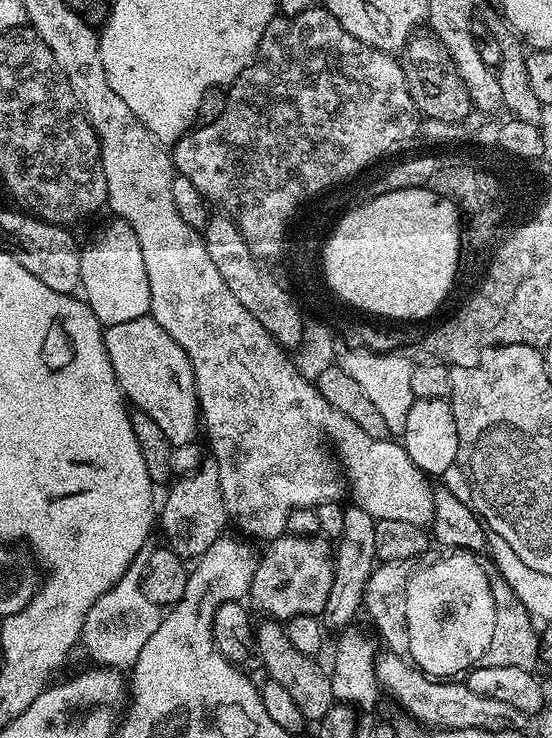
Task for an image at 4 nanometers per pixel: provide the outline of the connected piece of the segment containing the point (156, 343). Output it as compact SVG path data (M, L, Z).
M148 314L105 327L104 345L127 403L133 409L150 414L174 446L193 443L197 439L196 432L198 436L201 431L202 421L194 370L186 350L182 350L182 346L178 346L178 342Z

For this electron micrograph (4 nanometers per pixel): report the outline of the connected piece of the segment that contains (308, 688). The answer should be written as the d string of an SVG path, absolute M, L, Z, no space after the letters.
M264 622L255 629L254 632L254 652L259 663L264 665L269 677L278 682L294 698L294 703L304 716L305 721L319 722L334 705L331 692L331 682L329 673L324 672L316 665L317 661L311 656L301 654L290 643L290 638L286 638L286 630L276 622Z

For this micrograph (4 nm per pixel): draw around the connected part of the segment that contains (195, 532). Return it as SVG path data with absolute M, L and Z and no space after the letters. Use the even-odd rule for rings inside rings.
M211 458L201 460L199 468L189 476L181 476L167 489L168 497L164 500L164 509L158 512L158 528L164 531L167 547L178 553L181 558L199 558L203 552L210 550L210 546L225 531L224 524L229 523L228 512L224 508L224 499L218 478L218 466Z

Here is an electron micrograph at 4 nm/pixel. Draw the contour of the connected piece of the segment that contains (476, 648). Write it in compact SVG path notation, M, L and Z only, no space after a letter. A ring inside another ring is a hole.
M463 550L453 551L452 556L448 556L434 564L419 567L417 572L412 575L412 578L407 586L406 592L406 620L407 630L410 634L410 654L412 655L411 663L420 671L425 672L427 676L433 678L456 678L461 674L467 673L469 670L477 667L483 661L486 650L490 646L490 638L494 635L494 594L490 590L490 582L488 581L489 573L484 572L484 568L479 564L477 557L471 552L465 552Z

